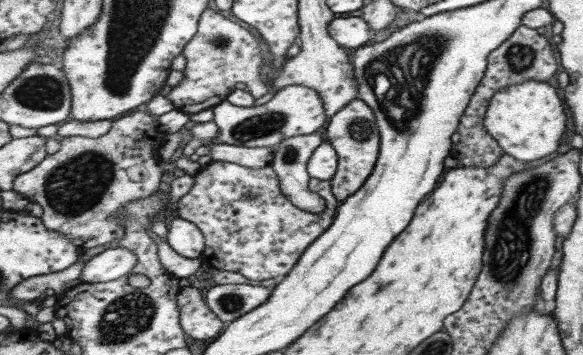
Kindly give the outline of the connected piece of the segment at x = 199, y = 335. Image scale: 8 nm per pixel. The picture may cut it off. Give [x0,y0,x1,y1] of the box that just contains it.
[179,287,227,339]

